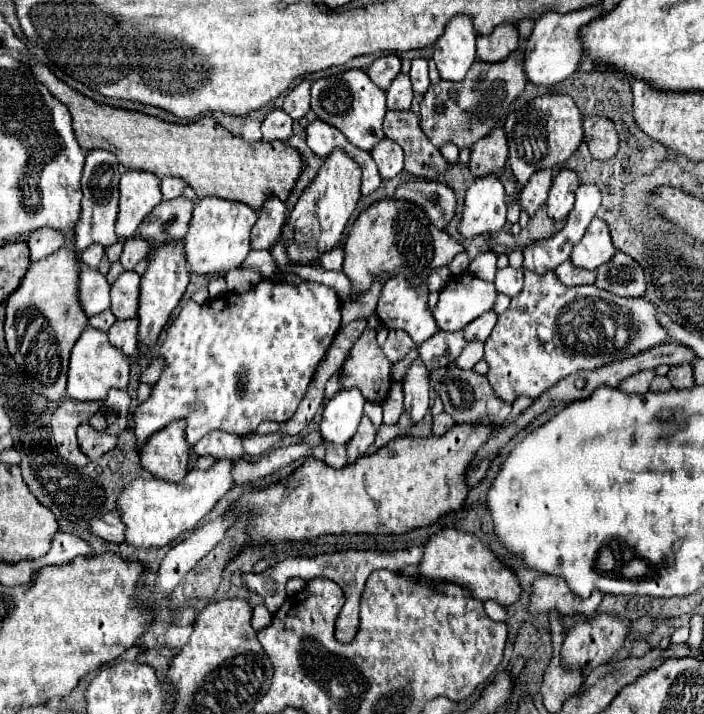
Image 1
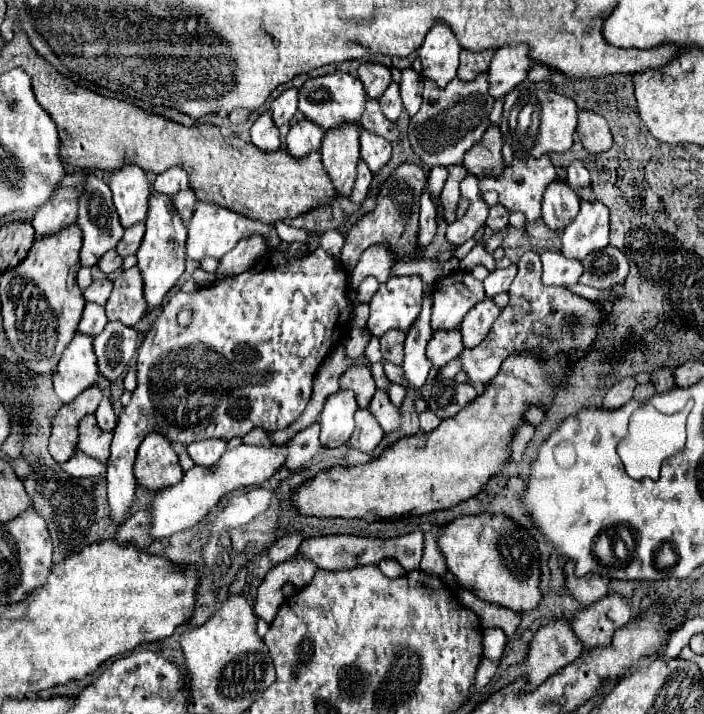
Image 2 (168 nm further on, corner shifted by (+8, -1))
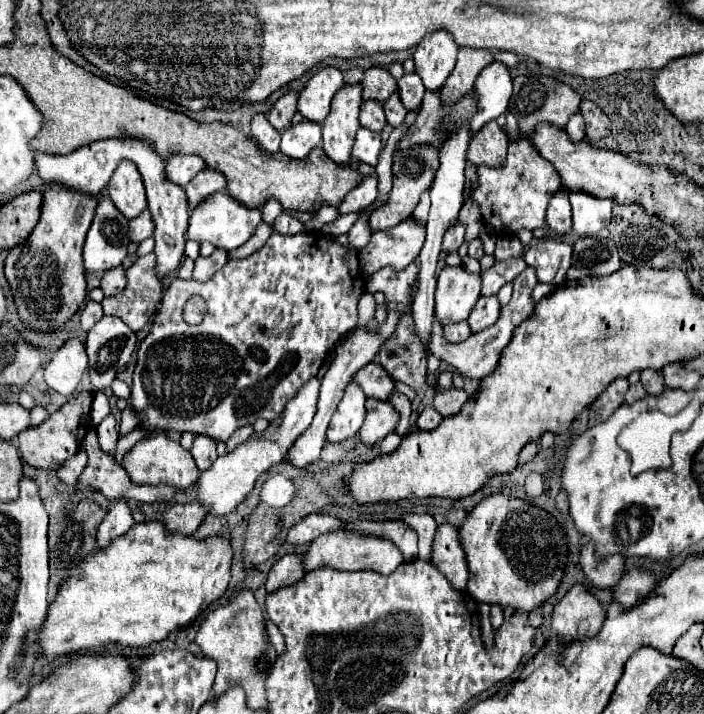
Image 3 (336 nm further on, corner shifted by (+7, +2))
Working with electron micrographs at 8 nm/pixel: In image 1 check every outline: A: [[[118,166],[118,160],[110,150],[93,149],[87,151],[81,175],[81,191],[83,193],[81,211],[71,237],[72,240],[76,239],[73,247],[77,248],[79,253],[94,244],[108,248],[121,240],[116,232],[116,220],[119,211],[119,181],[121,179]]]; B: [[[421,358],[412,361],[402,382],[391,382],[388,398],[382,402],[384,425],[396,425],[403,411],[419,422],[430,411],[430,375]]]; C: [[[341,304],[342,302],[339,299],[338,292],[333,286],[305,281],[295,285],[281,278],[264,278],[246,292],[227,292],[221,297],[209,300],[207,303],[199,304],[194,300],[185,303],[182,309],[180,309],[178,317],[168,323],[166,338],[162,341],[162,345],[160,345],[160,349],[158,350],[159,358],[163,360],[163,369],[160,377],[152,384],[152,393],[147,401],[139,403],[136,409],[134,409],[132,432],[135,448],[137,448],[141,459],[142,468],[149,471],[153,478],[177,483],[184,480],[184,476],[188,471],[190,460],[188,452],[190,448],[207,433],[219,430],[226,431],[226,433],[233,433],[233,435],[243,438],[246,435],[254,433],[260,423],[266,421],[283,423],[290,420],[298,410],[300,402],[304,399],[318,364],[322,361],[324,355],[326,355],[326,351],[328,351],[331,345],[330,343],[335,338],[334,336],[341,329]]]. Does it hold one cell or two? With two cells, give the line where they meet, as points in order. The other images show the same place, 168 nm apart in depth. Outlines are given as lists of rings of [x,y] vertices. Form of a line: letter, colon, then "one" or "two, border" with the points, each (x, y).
A: one
B: two, border (401, 382), (402, 396), (403, 410)
C: two, border (190, 447), (186, 443), (184, 423), (180, 419), (176, 419), (160, 428), (138, 451)

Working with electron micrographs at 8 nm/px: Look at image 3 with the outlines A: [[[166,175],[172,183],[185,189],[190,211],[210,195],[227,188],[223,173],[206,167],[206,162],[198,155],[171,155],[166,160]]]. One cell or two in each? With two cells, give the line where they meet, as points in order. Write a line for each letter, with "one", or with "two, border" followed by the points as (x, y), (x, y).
A: two, border (205, 165), (186, 183), (185, 187)

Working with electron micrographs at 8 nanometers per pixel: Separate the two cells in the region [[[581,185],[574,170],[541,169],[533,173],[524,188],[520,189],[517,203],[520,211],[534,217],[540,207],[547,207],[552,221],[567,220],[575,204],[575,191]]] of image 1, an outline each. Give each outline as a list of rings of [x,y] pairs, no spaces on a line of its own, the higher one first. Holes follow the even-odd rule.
[[[547,168],[530,176],[527,185],[520,189],[517,199],[520,211],[525,211],[531,218],[540,207],[545,206],[555,172],[555,168]]]
[[[556,170],[545,204],[552,221],[567,220],[574,208],[575,191],[580,185],[580,178],[574,170]]]

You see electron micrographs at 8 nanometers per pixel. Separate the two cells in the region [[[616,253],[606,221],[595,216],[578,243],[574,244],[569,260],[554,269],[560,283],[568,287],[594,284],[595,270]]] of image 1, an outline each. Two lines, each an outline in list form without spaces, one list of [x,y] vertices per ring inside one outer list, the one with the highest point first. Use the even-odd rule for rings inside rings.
[[[595,216],[582,239],[574,244],[569,261],[575,267],[595,271],[598,270],[598,266],[602,266],[602,263],[611,259],[615,253],[616,248],[606,221]]]
[[[566,260],[565,263],[558,265],[554,269],[554,275],[558,277],[560,283],[568,287],[577,287],[579,285],[594,284],[596,280],[595,271],[589,271],[581,267],[575,267],[571,261]]]

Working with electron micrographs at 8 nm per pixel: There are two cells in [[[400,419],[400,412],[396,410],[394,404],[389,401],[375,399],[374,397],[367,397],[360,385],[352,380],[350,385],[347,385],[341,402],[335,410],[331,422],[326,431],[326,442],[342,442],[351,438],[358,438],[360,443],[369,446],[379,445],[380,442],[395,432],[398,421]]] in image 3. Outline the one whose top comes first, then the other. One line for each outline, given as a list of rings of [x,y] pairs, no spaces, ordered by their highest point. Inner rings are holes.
[[[352,380],[350,385],[347,385],[344,395],[341,399],[341,402],[337,406],[335,410],[335,414],[333,415],[331,422],[329,422],[329,426],[326,431],[326,442],[334,443],[334,442],[342,442],[351,438],[356,438],[358,433],[363,426],[363,422],[366,417],[366,402],[367,402],[367,394],[363,392],[363,389],[360,388],[360,385]]]
[[[370,397],[366,402],[366,417],[357,438],[360,443],[369,446],[379,445],[380,442],[395,432],[400,412],[394,404]]]

